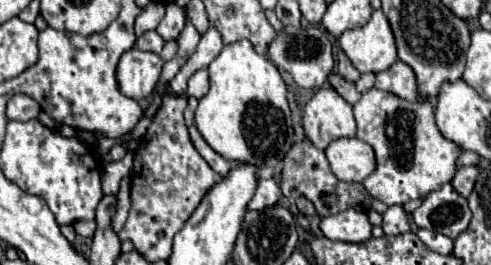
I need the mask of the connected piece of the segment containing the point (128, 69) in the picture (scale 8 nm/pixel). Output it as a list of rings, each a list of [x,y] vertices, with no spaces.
[[[137,47],[121,55],[117,65],[117,83],[123,95],[131,99],[149,97],[159,81],[163,59],[151,51],[139,51]]]

